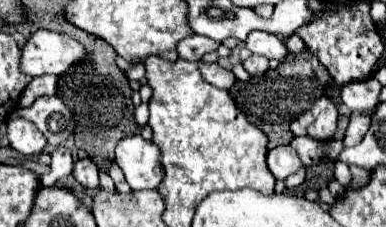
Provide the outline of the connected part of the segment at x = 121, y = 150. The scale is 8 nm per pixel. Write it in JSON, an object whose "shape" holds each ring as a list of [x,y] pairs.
{"shape":[[[130,135],[116,145],[114,161],[124,171],[124,177],[132,191],[156,189],[164,177],[160,165],[160,149],[154,143],[142,139],[142,135]]]}

